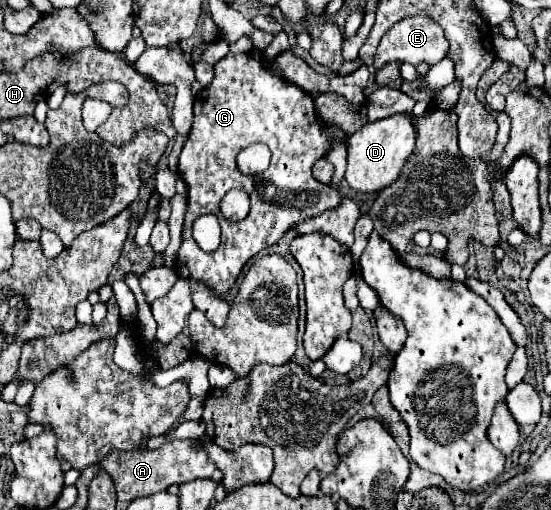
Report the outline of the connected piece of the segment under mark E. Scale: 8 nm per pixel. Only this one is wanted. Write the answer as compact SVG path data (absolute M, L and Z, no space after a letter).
M408 16L402 18L400 22L396 22L380 40L378 50L376 50L376 58L374 58L374 66L380 68L382 64L390 62L390 60L400 60L400 62L408 62L408 64L418 64L418 62L426 62L426 64L438 64L448 52L448 40L444 36L442 26L438 26L432 18L426 16Z

